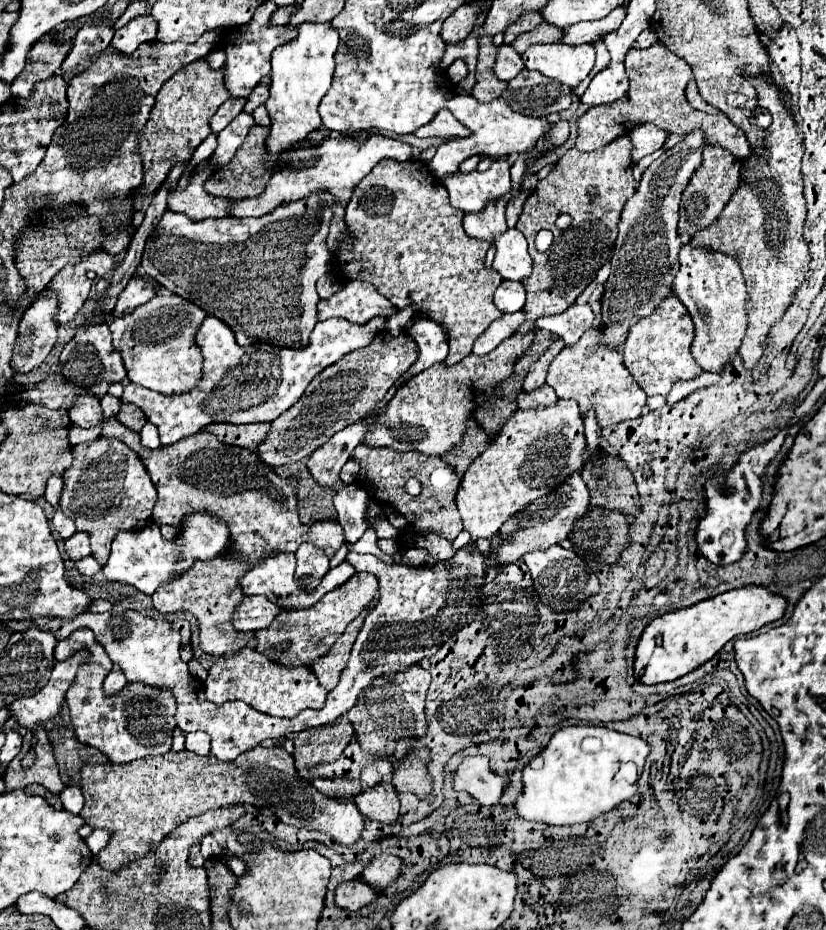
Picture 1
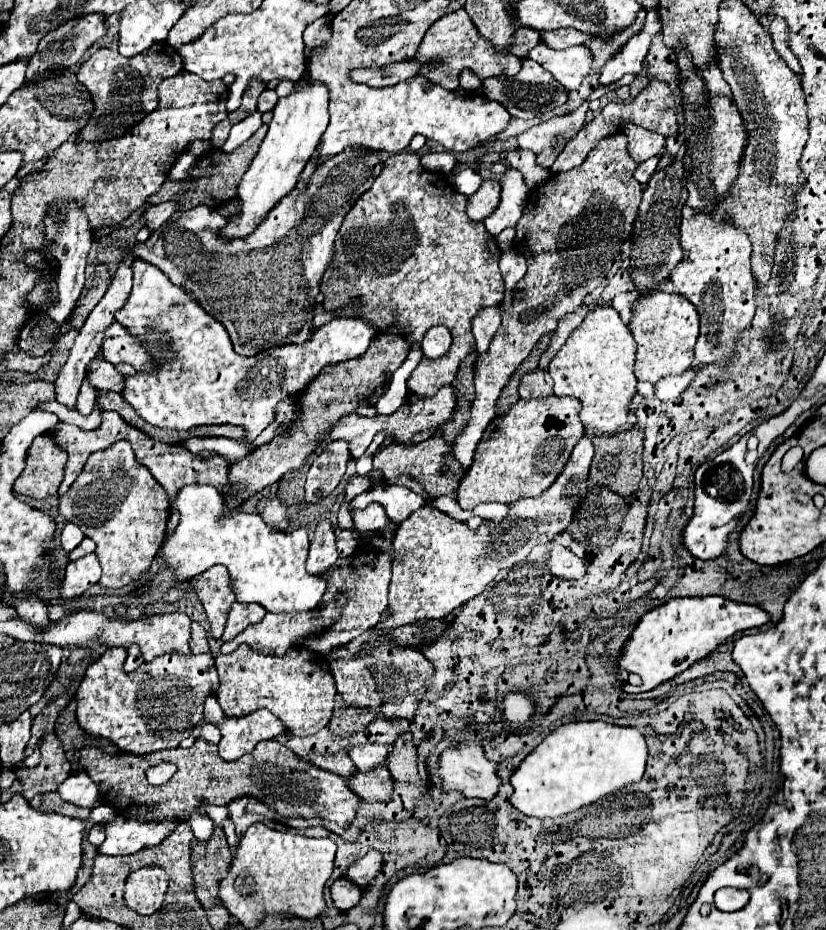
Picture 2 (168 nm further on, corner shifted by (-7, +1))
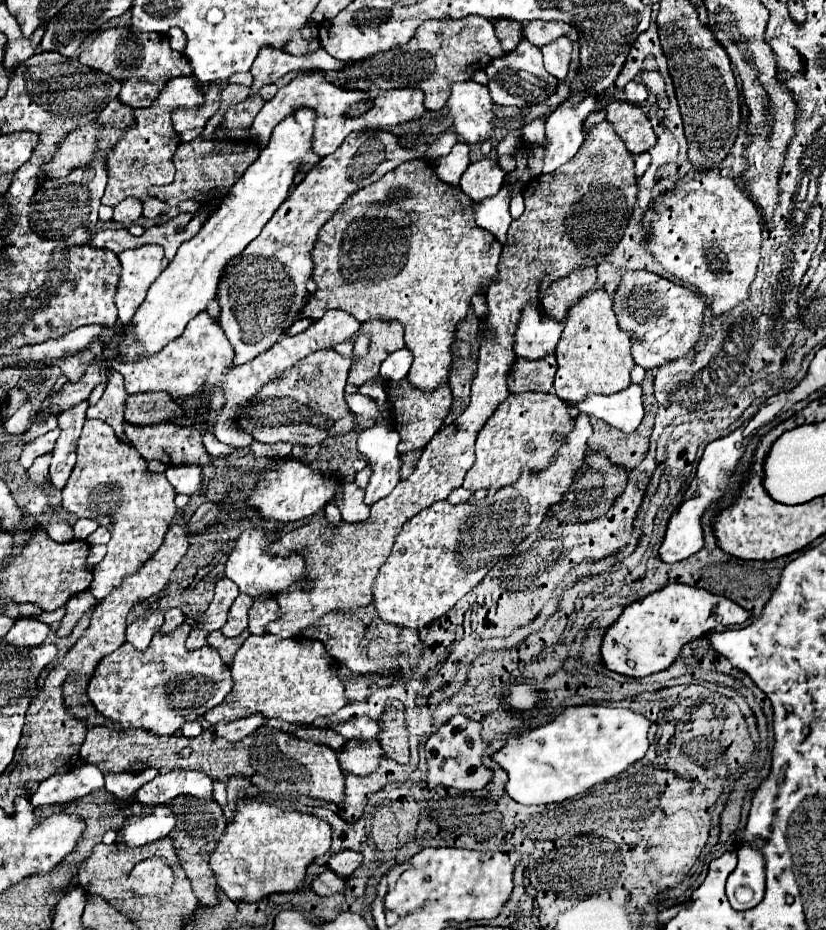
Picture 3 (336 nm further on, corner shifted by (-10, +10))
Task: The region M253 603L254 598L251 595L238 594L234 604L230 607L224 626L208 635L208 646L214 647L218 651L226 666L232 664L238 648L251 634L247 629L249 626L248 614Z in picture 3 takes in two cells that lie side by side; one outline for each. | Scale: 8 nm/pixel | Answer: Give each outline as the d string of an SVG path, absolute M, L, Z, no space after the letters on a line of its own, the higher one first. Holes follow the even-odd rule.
M238 594L234 604L230 607L226 623L220 628L222 635L228 638L237 637L237 635L241 635L244 630L248 629L248 614L250 607L253 607L253 603L254 598L251 595Z
M214 630L213 633L209 633L208 635L208 646L214 647L214 649L218 651L218 654L220 654L222 662L224 662L226 666L229 666L232 664L238 648L246 641L246 638L248 638L250 634L248 630L244 630L244 632L242 632L241 635L237 635L237 637L228 638L222 635L220 630Z

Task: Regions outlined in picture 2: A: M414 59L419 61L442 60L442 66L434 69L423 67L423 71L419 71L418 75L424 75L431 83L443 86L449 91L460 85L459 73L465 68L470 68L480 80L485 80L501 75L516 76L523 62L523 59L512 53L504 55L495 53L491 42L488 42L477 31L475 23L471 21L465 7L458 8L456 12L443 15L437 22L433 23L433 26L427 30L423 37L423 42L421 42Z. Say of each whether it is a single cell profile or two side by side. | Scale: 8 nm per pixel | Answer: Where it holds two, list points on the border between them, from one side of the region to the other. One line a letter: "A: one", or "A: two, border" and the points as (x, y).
A: one

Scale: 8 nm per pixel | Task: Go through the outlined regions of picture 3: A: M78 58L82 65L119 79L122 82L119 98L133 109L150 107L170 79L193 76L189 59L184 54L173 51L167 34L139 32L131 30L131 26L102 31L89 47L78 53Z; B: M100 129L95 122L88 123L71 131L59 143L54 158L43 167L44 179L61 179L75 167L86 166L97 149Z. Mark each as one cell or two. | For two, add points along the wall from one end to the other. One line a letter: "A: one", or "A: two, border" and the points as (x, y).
A: one
B: one

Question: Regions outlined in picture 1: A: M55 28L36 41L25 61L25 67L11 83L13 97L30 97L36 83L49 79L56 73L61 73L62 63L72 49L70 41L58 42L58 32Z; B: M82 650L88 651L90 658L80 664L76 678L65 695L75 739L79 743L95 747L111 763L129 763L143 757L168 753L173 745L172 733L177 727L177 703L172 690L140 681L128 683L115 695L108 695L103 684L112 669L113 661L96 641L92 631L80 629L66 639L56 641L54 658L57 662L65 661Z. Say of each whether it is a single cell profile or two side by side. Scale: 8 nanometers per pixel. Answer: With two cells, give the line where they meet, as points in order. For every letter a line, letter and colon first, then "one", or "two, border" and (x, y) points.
A: one
B: one

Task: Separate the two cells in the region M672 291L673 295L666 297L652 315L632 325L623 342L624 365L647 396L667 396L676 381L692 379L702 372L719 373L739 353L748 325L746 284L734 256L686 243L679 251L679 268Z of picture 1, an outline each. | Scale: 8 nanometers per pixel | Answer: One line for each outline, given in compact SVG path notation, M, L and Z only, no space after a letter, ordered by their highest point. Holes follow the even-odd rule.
M688 242L679 251L679 268L673 278L672 291L694 323L692 358L703 372L719 373L739 353L748 325L747 289L738 259Z
M669 295L650 316L632 325L623 342L624 365L647 396L667 396L676 381L692 379L703 369L692 358L694 323L678 297Z

